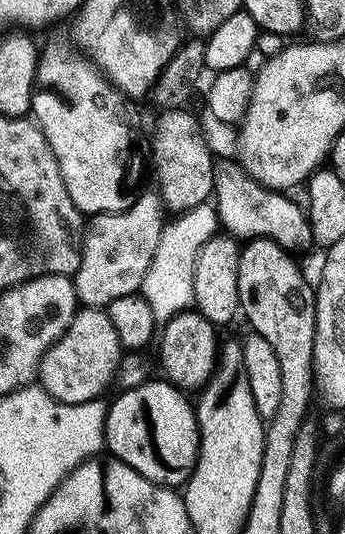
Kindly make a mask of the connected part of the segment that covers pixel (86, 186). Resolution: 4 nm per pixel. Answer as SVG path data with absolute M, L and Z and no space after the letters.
M51 40L46 45L42 45L39 54L39 69L35 75L35 83L38 91L31 100L31 112L33 119L38 124L40 130L45 134L45 138L49 142L49 146L53 146L53 154L59 163L61 170L61 178L65 178L65 190L69 190L69 198L73 198L73 202L79 207L80 212L84 214L94 214L96 212L120 212L125 210L129 203L129 196L123 193L123 179L127 176L127 163L131 160L131 143L135 140L135 116L131 113L128 97L124 96L106 75L100 69L96 68L94 63L82 52L78 51L74 43L66 44L63 40Z

